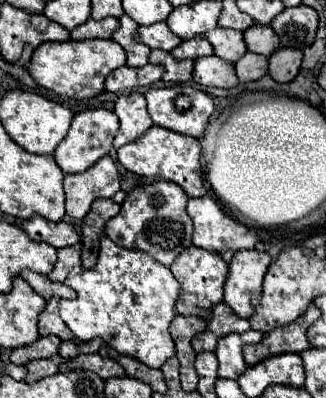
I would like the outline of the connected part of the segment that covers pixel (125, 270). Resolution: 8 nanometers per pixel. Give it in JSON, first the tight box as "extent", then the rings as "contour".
{"extent":[60,236,180,368],"contour":[[[102,236],[96,266],[70,274],[66,284],[76,292],[76,298],[60,300],[60,318],[78,340],[86,342],[100,336],[108,346],[134,356],[150,368],[160,368],[176,354],[168,326],[176,316],[174,302],[180,284],[168,266],[156,262],[150,254],[122,248],[108,236]]]}

